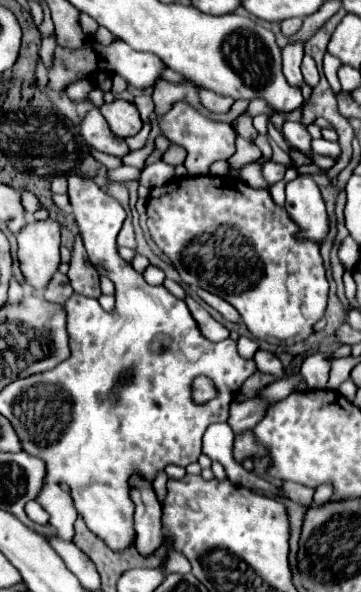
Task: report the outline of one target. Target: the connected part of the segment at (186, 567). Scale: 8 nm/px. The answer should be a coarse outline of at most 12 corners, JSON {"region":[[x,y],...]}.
{"region":[[171,550],[163,569],[166,575],[181,571],[191,565],[183,554]]}

